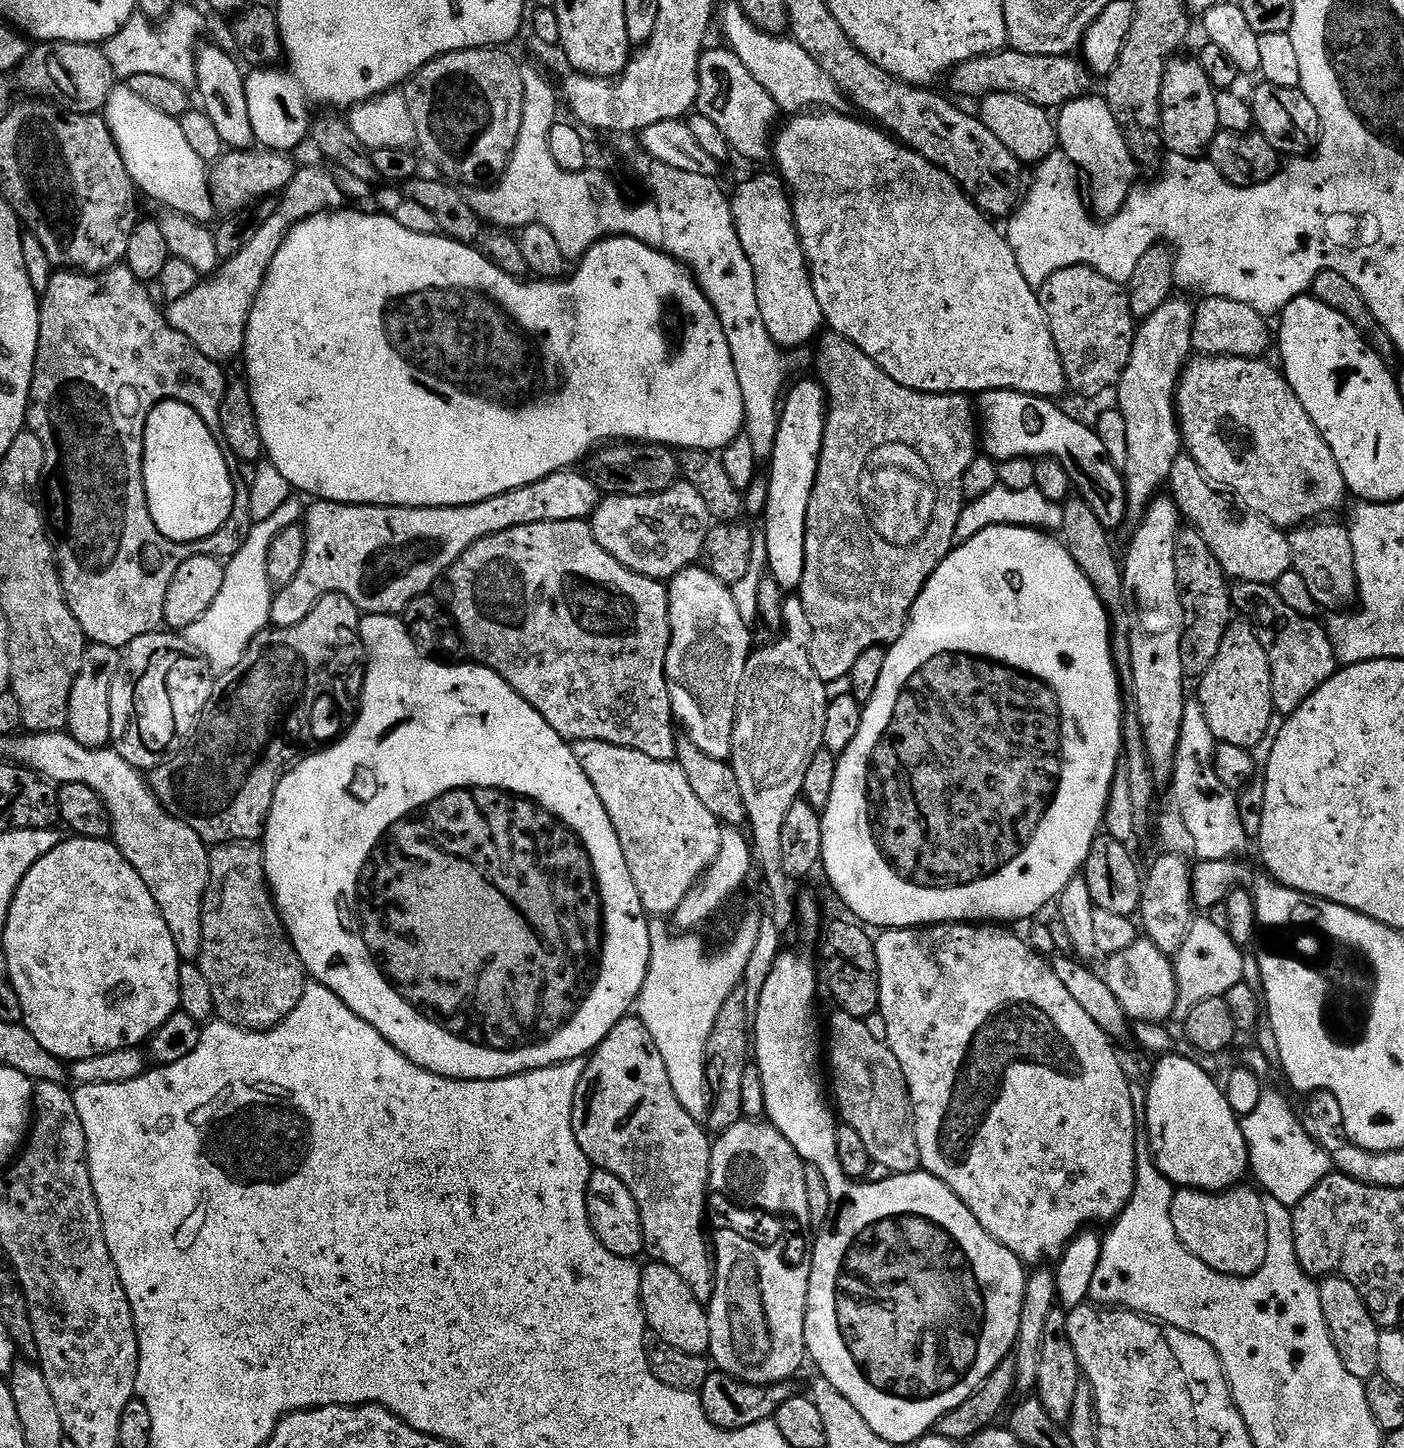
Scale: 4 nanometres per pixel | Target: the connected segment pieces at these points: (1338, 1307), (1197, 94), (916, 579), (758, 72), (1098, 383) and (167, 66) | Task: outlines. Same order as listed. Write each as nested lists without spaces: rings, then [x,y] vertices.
[[[1342,1275],[1325,1276],[1319,1281],[1322,1298],[1322,1314],[1326,1314],[1326,1326],[1330,1330],[1330,1338],[1334,1338],[1334,1346],[1350,1374],[1354,1378],[1367,1382],[1380,1370],[1378,1362],[1378,1338],[1382,1329],[1374,1322],[1362,1294]]]
[[[1199,59],[1169,60],[1162,78],[1160,95],[1160,135],[1164,137],[1164,148],[1173,156],[1200,158],[1212,145],[1216,133],[1221,131],[1216,103],[1217,89],[1213,88],[1206,70],[1202,70]]]
[[[821,335],[818,340],[820,349],[816,352],[817,373],[815,372],[815,375],[824,385],[824,391],[828,394],[828,417],[822,438],[822,454],[818,462],[816,485],[810,494],[810,506],[806,514],[806,546],[808,549],[806,550],[806,566],[798,589],[800,601],[806,610],[806,618],[810,618],[810,626],[812,627],[812,643],[810,645],[812,658],[817,665],[822,666],[822,676],[825,681],[849,675],[854,662],[866,650],[870,650],[876,645],[891,646],[904,633],[904,626],[908,622],[908,617],[912,615],[912,607],[920,597],[920,591],[926,586],[926,582],[932,577],[937,566],[948,557],[948,553],[957,543],[958,518],[966,503],[964,495],[966,466],[970,466],[970,462],[974,462],[974,458],[978,454],[978,448],[976,448],[978,420],[974,415],[973,401],[971,404],[968,401],[971,399],[967,395],[955,392],[910,390],[906,386],[894,382],[894,378],[890,378],[890,374],[883,372],[865,352],[858,350],[858,346],[854,346],[854,342],[850,342],[844,336],[827,335]]]
[[[732,2],[718,12],[718,28],[724,31],[723,43],[754,74],[754,79],[763,86],[766,94],[774,98],[777,109],[781,113],[800,114],[805,110],[831,110],[847,113],[850,105],[844,99],[838,86],[834,86],[834,78],[798,46],[798,42],[784,34],[764,32],[750,22],[747,14],[740,9],[739,3]]]
[[[1075,264],[1050,274],[1050,278],[1046,278],[1044,285],[1038,289],[1038,295],[1054,338],[1054,346],[1062,358],[1067,387],[1071,391],[1073,388],[1080,396],[1100,396],[1107,388],[1115,389],[1120,383],[1120,375],[1130,362],[1132,344],[1138,331],[1127,291],[1121,285],[1110,282],[1106,274],[1098,274],[1098,270],[1088,268],[1085,264]]]
[[[180,6],[173,7],[172,13],[166,17],[165,20],[159,22],[153,22],[146,19],[144,16],[139,14],[132,15],[126,23],[124,23],[123,28],[121,28],[118,34],[114,34],[106,43],[103,45],[104,53],[110,66],[112,67],[113,77],[119,78],[121,76],[121,81],[126,82],[134,74],[158,74],[158,78],[170,78],[170,82],[178,82],[178,86],[192,90],[196,86],[196,49],[201,43],[202,37],[200,37],[200,31],[204,28],[204,16],[196,8],[180,8]]]

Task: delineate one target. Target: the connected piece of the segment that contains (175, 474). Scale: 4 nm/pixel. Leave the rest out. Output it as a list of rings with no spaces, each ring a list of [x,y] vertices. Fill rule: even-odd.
[[[164,400],[148,415],[144,427],[144,489],[156,528],[175,544],[206,539],[224,525],[226,518],[230,518],[236,497],[236,484],[229,467],[229,457],[218,437],[189,404],[180,400]]]

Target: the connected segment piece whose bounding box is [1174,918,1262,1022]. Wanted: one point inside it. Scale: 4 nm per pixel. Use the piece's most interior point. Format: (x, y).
(1209, 963)

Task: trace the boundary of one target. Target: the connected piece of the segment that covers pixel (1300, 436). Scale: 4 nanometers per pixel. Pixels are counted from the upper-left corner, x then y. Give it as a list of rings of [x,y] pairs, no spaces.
[[[1197,355],[1195,358],[1189,359],[1188,363],[1184,365],[1184,371],[1180,373],[1180,385],[1176,387],[1176,414],[1180,421],[1183,447],[1186,449],[1187,455],[1192,456],[1198,462],[1198,466],[1204,471],[1205,476],[1213,484],[1231,493],[1247,511],[1265,516],[1275,528],[1291,530],[1313,518],[1323,517],[1320,516],[1323,512],[1334,511],[1343,502],[1344,496],[1349,495],[1346,482],[1342,478],[1342,470],[1338,470],[1338,462],[1334,462],[1334,454],[1330,454],[1330,446],[1326,446],[1318,426],[1314,426],[1310,414],[1306,414],[1306,406],[1302,406],[1302,402],[1298,402],[1298,394],[1294,394],[1283,371],[1280,368],[1271,368],[1264,358]]]

